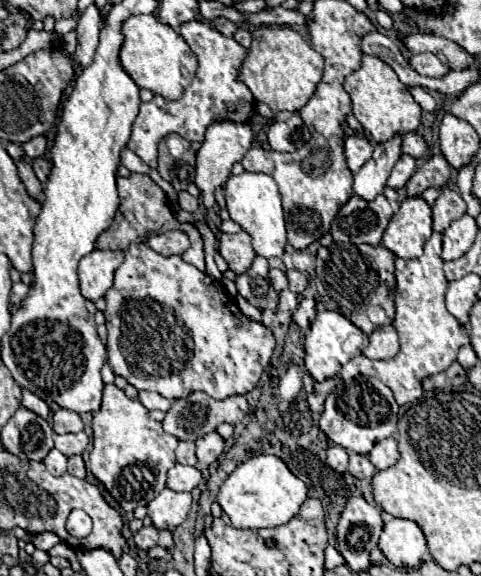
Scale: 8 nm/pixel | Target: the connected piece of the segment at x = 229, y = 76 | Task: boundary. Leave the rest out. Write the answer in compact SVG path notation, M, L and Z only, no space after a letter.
M204 21L182 23L178 27L178 33L186 39L190 49L196 53L198 71L182 99L168 101L156 95L150 103L140 105L140 113L132 125L132 137L128 141L128 149L132 149L150 167L158 165L158 143L166 135L178 133L188 141L202 141L204 131L210 123L224 121L224 119L236 123L248 123L254 113L254 97L250 89L238 79L238 69L244 63L248 49L244 49L232 37L224 37L210 23Z

